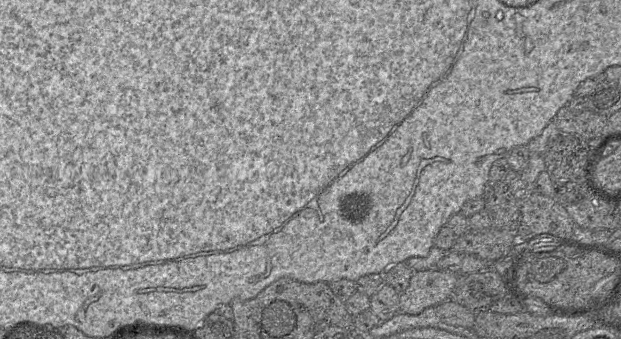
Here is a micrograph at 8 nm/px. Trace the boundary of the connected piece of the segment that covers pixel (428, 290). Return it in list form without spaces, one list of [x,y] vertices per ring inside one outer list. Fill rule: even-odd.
[[[450,270],[414,271],[407,289],[400,294],[399,312],[416,315],[452,298],[459,275]]]

